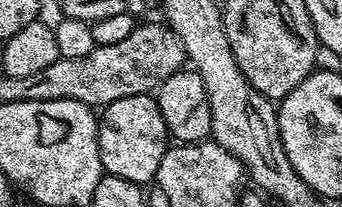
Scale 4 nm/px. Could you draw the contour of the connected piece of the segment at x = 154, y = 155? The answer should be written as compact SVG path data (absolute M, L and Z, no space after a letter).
M151 95L131 96L130 98L118 98L113 104L103 109L98 120L100 133L98 134L98 146L100 147L100 161L105 173L109 176L126 178L130 182L144 186L156 178L159 162L170 147L168 127L158 110L155 99Z

